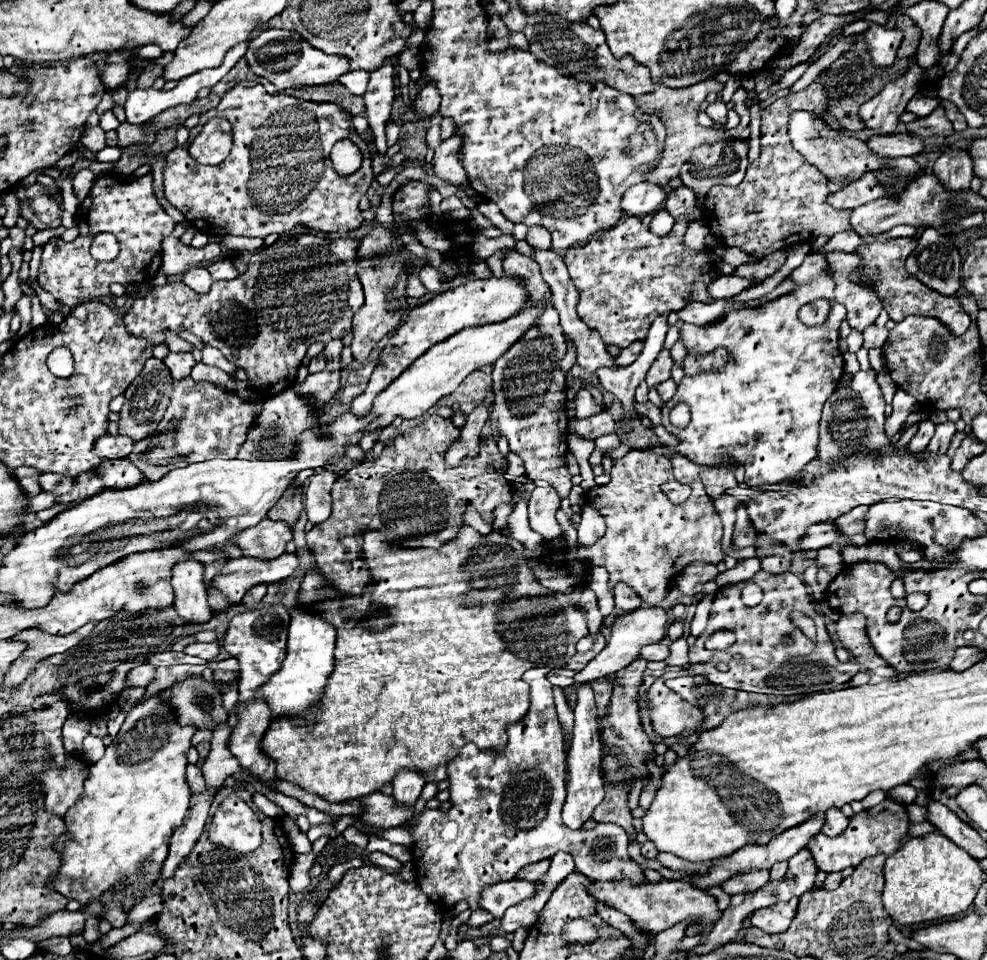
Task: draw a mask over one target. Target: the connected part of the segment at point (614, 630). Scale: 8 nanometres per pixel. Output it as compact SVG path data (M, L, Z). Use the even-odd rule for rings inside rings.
M661 607L652 608L639 608L635 612L629 612L629 614L623 614L623 616L617 616L611 624L611 638L607 642L607 646L581 670L573 676L573 680L577 684L583 684L583 682L593 682L609 672L619 672L623 670L627 664L631 664L637 656L639 656L639 650L647 644L655 644L655 642L661 642L665 638L665 631L668 625L668 616L666 611Z

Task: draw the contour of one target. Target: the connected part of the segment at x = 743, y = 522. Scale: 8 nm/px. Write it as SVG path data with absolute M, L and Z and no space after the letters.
M743 506L737 508L737 522L735 522L735 534L733 534L733 544L743 548L743 546L751 546L757 540L757 532L753 532L753 526L749 526L747 520L747 512Z

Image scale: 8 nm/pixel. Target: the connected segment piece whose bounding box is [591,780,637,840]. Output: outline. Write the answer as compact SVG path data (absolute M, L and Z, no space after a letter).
M605 782L605 800L595 808L591 820L595 822L615 822L629 834L629 840L635 840L637 832L633 830L633 816L627 806L629 788L615 788L615 782Z

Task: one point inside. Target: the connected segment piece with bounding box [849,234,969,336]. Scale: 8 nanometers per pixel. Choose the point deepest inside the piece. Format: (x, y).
(882, 267)

